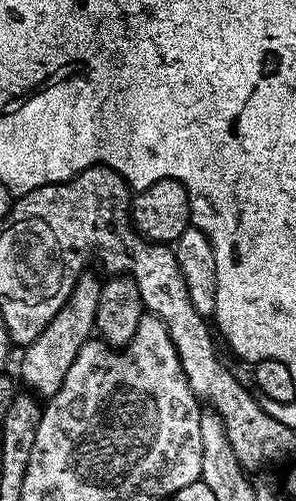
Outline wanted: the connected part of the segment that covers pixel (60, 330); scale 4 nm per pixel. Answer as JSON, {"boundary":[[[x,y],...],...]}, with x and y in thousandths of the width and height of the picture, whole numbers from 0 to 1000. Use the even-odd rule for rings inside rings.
{"boundary":[[[274,547],[260,555],[250,579],[223,595],[209,619],[196,619],[196,627],[169,635],[155,659],[142,659],[142,667],[128,667],[128,675],[115,675],[115,683],[78,697],[64,756],[74,766],[81,756],[78,772],[125,792],[172,794],[203,776],[223,754],[223,739],[236,739],[250,715],[264,711],[264,699],[291,681],[314,677],[345,559],[341,553],[297,549]]]}

